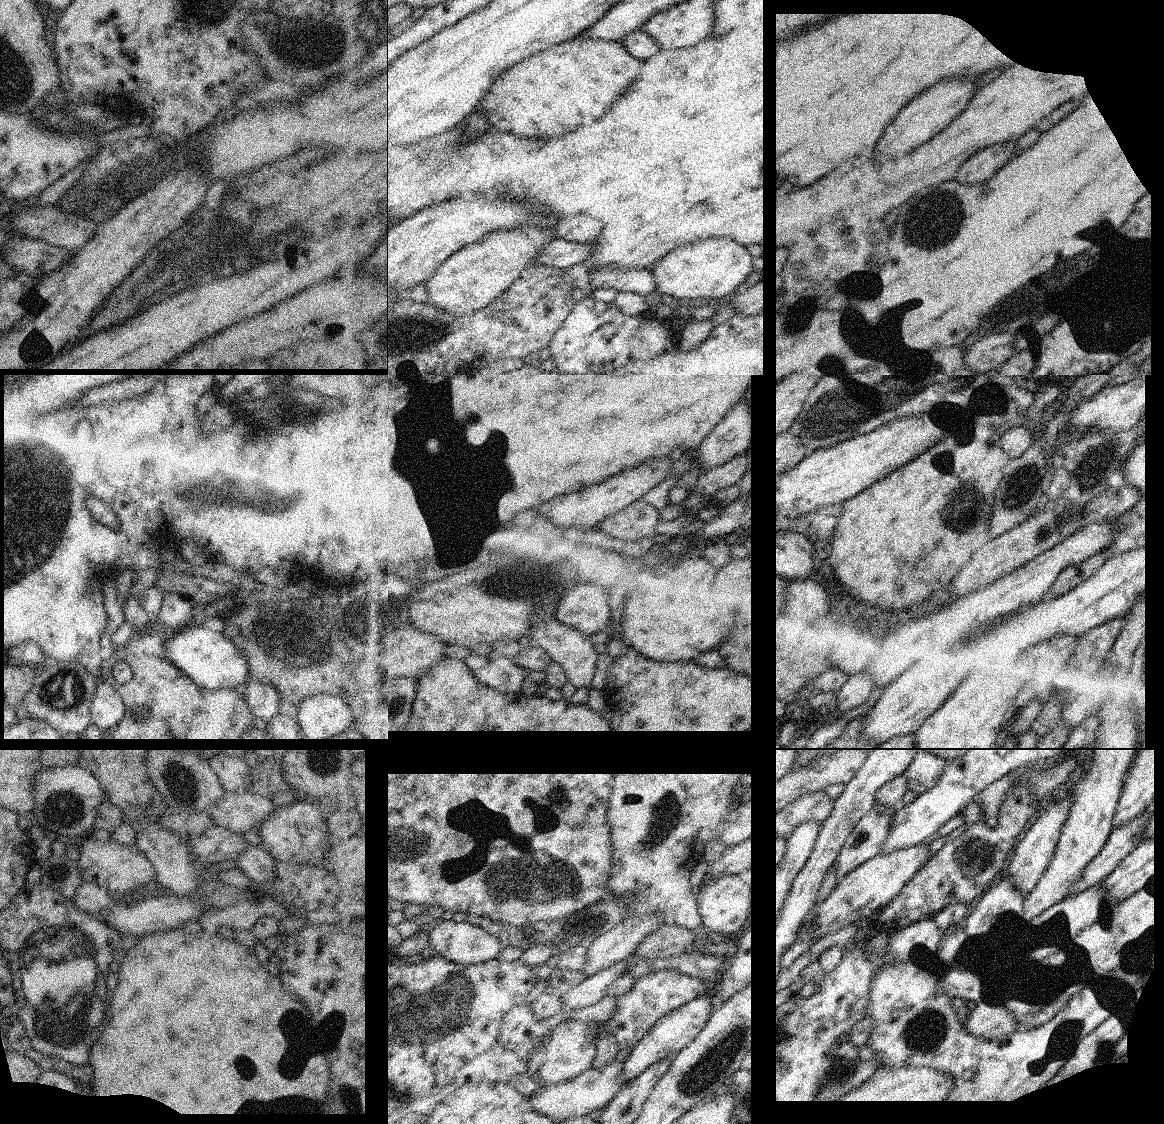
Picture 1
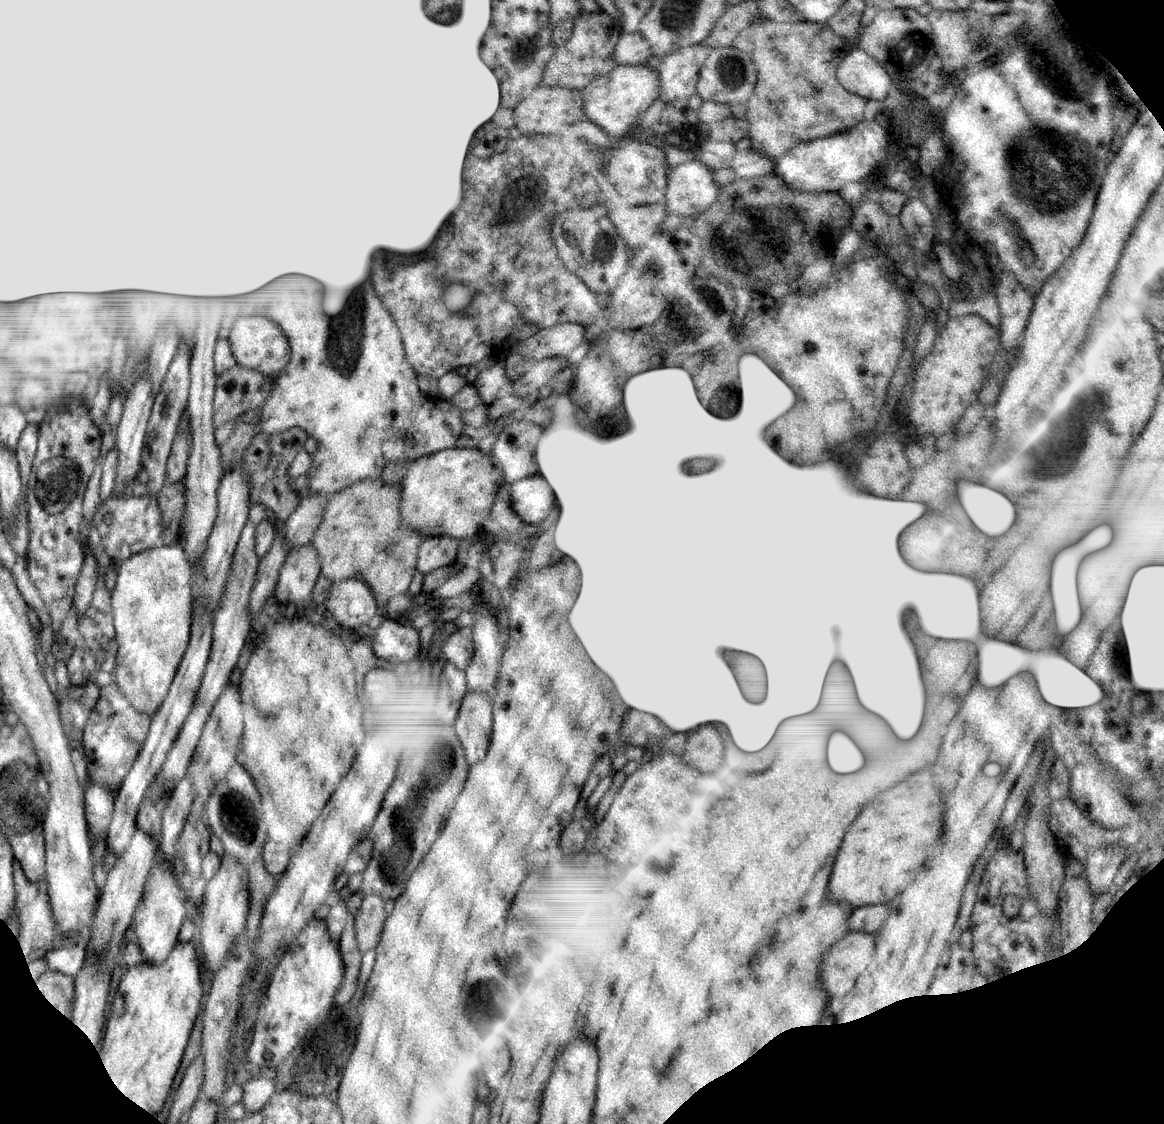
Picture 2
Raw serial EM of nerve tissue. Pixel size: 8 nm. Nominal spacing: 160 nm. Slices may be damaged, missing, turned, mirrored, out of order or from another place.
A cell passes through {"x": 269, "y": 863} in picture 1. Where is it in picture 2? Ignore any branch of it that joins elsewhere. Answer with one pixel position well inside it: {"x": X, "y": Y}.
{"x": 633, "y": 48}

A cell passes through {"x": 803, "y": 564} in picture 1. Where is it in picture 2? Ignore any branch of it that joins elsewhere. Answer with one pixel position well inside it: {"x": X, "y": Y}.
{"x": 395, "y": 644}

